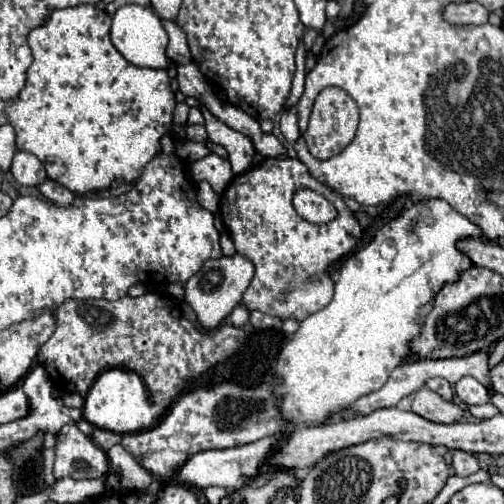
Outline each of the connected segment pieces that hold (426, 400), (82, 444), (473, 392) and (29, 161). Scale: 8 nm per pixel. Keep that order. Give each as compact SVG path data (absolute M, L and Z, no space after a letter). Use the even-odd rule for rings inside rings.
M421 388L413 394L411 412L439 424L451 424L463 416L463 410L459 406L439 398L439 394L431 392L429 388Z
M75 424L63 426L55 444L55 478L101 478L109 472L109 460L103 448L99 448L89 436L85 436Z
M465 376L455 384L455 394L465 404L485 404L489 402L489 394L483 384L479 384L475 378Z
M15 152L13 164L11 164L11 174L13 178L23 184L23 186L39 186L41 182L47 180L47 172L39 158L31 152Z

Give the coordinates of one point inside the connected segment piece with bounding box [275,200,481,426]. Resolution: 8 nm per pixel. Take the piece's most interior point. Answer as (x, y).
(348, 349)

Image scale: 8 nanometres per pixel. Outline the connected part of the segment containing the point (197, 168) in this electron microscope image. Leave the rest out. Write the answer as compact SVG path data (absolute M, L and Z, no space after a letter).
M209 154L201 160L195 160L189 166L189 170L191 170L191 176L195 182L207 180L217 194L223 194L225 188L229 186L229 182L233 180L233 170L231 170L229 160L221 158L217 154Z

